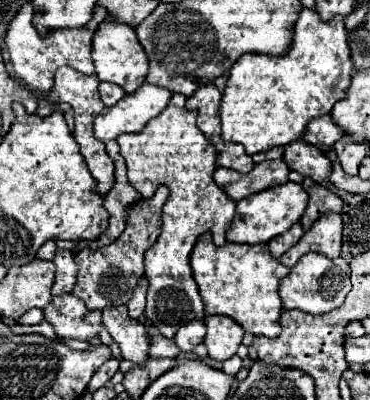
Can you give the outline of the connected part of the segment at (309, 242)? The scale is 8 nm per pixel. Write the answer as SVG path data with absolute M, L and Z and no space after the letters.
M325 212L305 234L303 238L285 252L279 260L287 264L289 268L297 264L297 260L307 252L319 252L327 258L337 258L341 252L341 234L343 232L343 220L337 212Z

